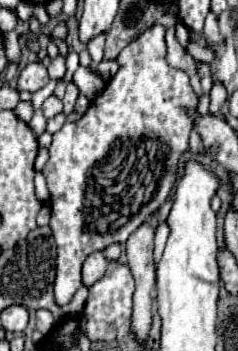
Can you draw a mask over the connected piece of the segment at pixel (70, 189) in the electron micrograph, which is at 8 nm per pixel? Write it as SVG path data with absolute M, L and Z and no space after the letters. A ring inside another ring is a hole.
M154 24L144 30L134 42L130 42L116 58L120 70L106 84L104 92L98 94L86 114L76 122L66 122L52 140L48 148L48 162L42 170L50 198L52 198L52 218L50 226L58 246L56 258L56 282L54 300L58 306L66 306L82 284L82 264L88 254L104 250L106 246L120 242L124 244L128 236L152 216L168 198L176 184L178 162L188 150L188 136L192 130L192 114L196 114L198 98L190 86L186 72L172 68L166 62L166 28Z

